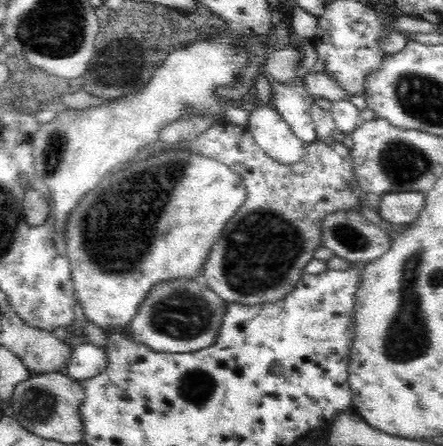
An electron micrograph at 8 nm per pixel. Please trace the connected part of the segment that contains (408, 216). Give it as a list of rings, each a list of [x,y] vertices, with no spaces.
[[[422,192],[389,193],[381,197],[378,214],[395,226],[413,223],[425,205],[425,194]]]

